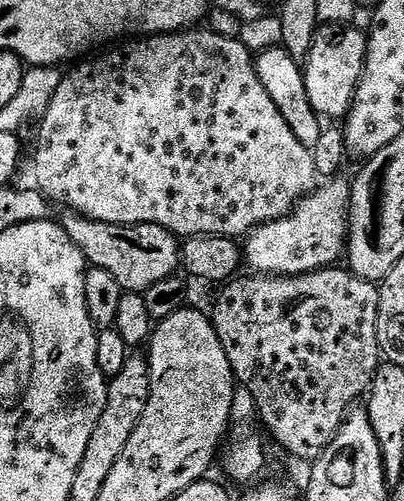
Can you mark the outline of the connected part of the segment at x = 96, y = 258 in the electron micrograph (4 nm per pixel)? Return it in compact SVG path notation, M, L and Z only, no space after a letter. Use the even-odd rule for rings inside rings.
M71 211L63 214L66 235L82 251L89 266L105 269L124 291L143 291L166 277L173 276L180 265L181 242L177 234L160 225L115 225L82 217Z

